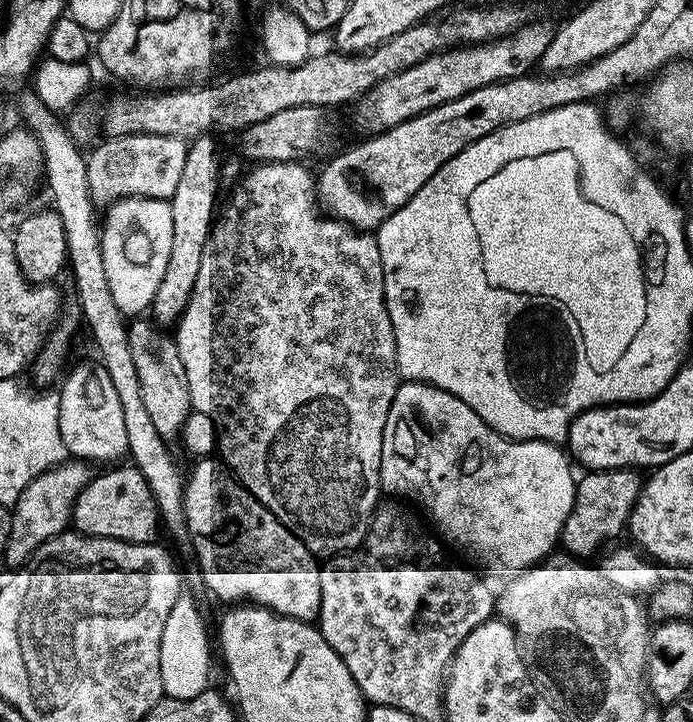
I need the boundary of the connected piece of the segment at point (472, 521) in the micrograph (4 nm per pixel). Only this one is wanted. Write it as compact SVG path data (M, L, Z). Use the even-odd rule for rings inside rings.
M420 390L424 392L404 391L396 391L394 402L390 406L390 414L386 418L384 449L382 450L382 462L380 463L381 489L387 495L388 492L392 495L389 497L399 498L404 502L413 500L414 503L421 504L428 511L429 518L436 523L437 529L435 528L435 531L449 545L452 543L456 548L464 548L466 555L473 556L478 563L485 564L488 568L501 568L502 571L508 572L507 574L515 574L533 568L545 558L551 557L553 555L552 547L557 547L560 544L562 526L566 522L566 518L572 513L572 507L576 505L578 480L575 475L572 477L574 464L569 453L563 447L547 444L545 440L509 440L501 432L497 432L489 424L482 422L482 418L478 418L478 414L474 414L474 410L470 410L470 406L466 406L466 402L462 402L462 398L454 398L454 394L446 394L435 390Z

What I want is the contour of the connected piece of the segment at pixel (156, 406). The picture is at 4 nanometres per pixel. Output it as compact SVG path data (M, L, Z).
M148 318L133 319L127 327L130 354L134 358L134 367L138 369L138 386L142 386L142 402L158 434L162 434L164 440L175 441L186 418L194 410L190 402L190 386L186 386L186 369L182 367L176 341Z

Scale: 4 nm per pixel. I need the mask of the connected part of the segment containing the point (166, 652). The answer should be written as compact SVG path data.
M188 594L181 595L178 602L174 604L174 610L170 612L170 618L166 618L166 626L162 630L162 650L160 651L160 661L162 662L162 686L164 687L164 696L173 696L174 698L194 698L198 694L202 694L205 688L209 687L208 671L212 668L212 652L214 656L214 648L208 645L208 628L204 625L204 616L200 613L200 608L194 601L188 597Z

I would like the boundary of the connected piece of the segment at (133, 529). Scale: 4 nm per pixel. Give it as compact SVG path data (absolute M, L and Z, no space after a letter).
M116 466L113 472L104 472L101 476L93 475L89 479L86 487L82 489L78 498L72 504L72 518L70 521L71 527L79 532L82 536L97 536L98 538L110 538L111 540L121 540L122 542L130 542L131 544L150 544L157 539L156 531L161 531L162 521L160 519L160 512L156 509L156 497L152 495L150 486L146 484L146 478L142 476L140 471L134 466L127 466L128 468L120 468L124 466Z

